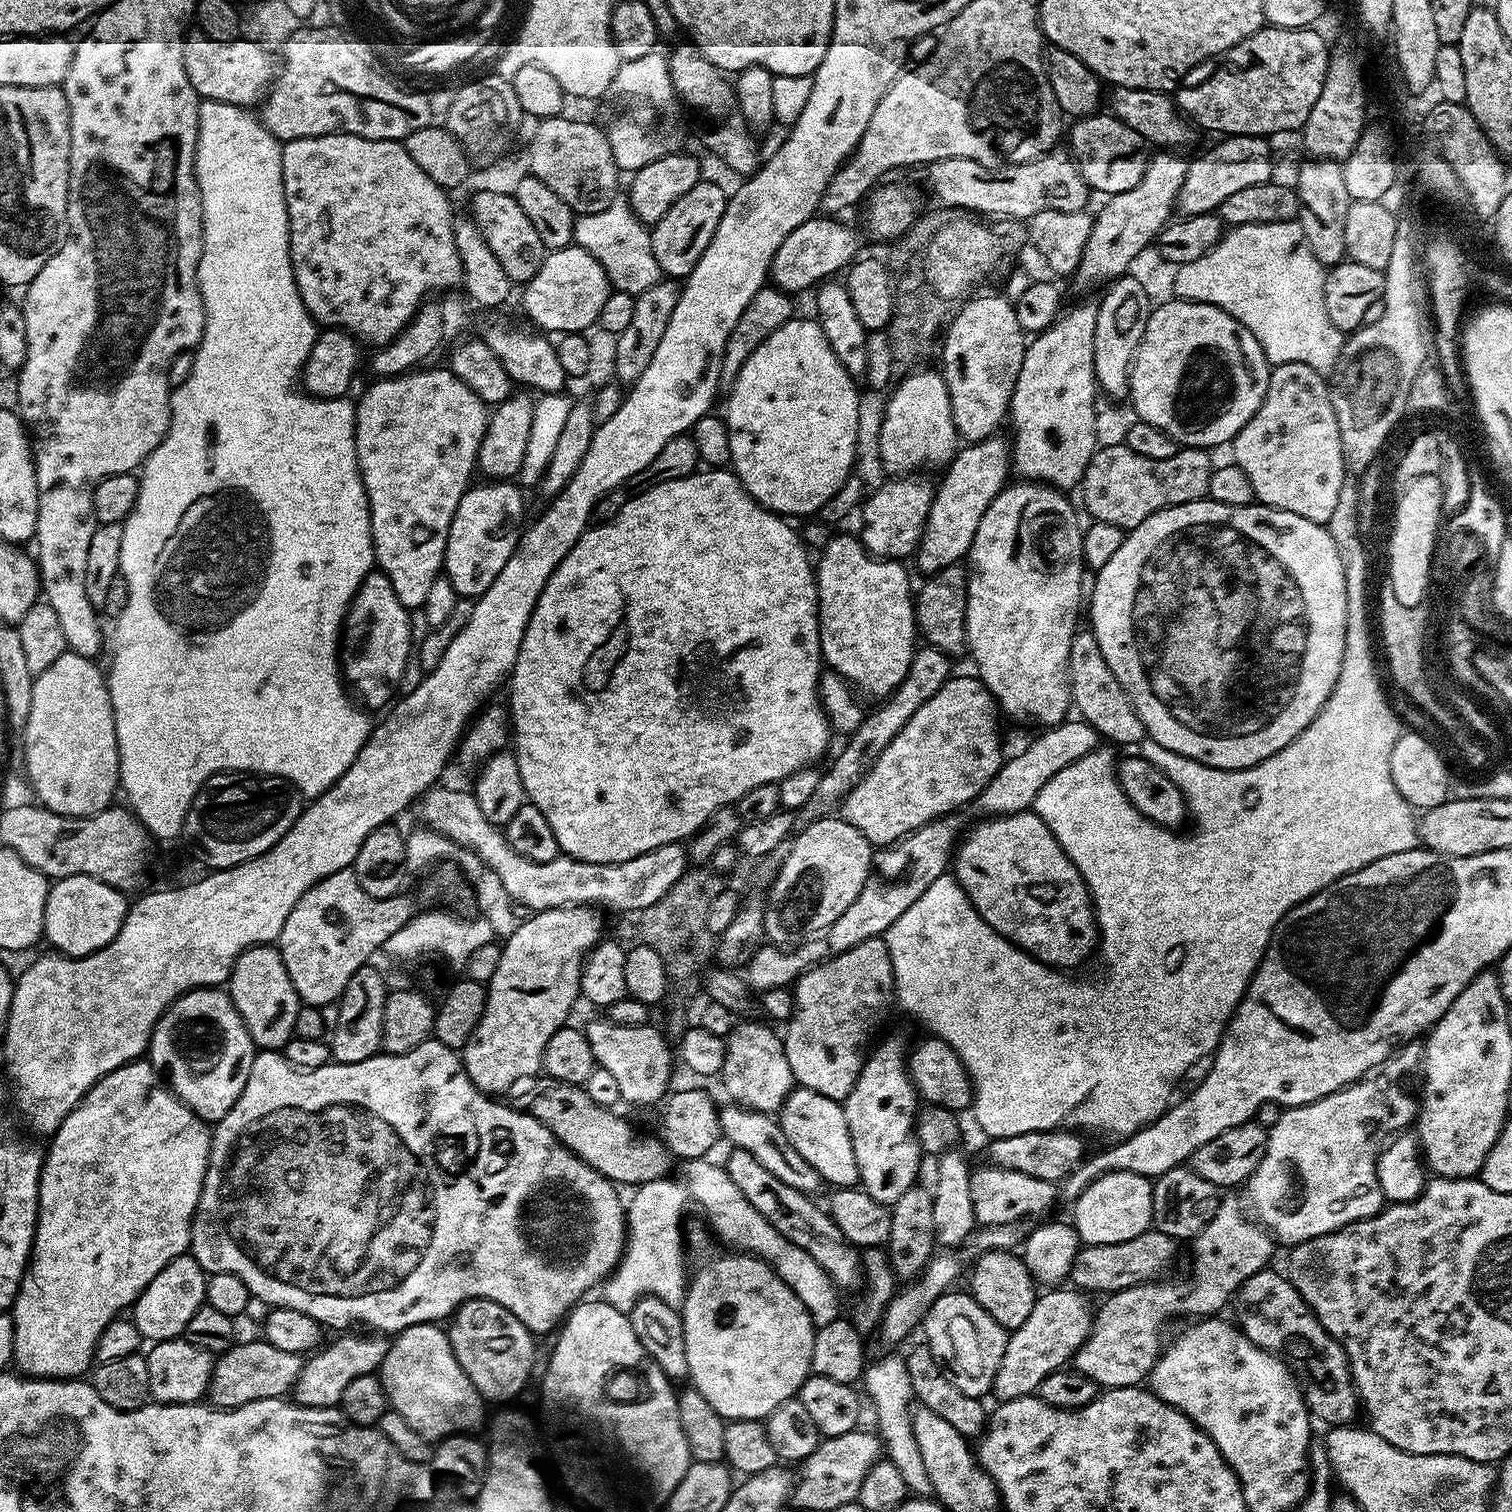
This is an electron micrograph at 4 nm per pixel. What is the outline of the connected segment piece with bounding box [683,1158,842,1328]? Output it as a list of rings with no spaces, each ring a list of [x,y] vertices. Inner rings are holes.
[[[708,1158],[689,1160],[683,1167],[688,1175],[688,1188],[696,1192],[697,1198],[700,1199],[700,1204],[708,1215],[707,1223],[711,1231],[715,1235],[717,1232],[728,1243],[725,1245],[729,1249],[755,1254],[761,1260],[768,1261],[780,1275],[782,1282],[786,1282],[786,1286],[790,1286],[790,1290],[794,1290],[796,1297],[806,1305],[816,1328],[826,1326],[826,1322],[841,1319],[841,1293],[836,1283],[826,1274],[826,1270],[822,1270],[822,1266],[814,1258],[810,1258],[806,1250],[802,1250],[802,1246],[794,1246],[794,1242],[782,1238],[782,1234],[778,1234],[778,1230],[774,1230],[774,1226],[770,1226],[770,1222],[766,1222],[766,1218],[762,1218],[762,1214],[758,1214],[754,1206],[750,1206],[746,1194],[742,1194],[738,1186],[734,1186],[727,1167],[720,1165],[719,1168],[710,1161]]]

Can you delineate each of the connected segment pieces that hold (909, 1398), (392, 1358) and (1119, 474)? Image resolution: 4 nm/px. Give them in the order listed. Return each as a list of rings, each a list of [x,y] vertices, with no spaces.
[[[884,1354],[884,1355],[888,1355],[888,1356],[880,1356],[877,1358],[876,1361],[873,1362],[873,1364],[871,1361],[871,1363],[869,1363],[867,1365],[867,1367],[865,1367],[864,1374],[862,1377],[862,1385],[864,1384],[864,1388],[865,1388],[865,1389],[863,1388],[863,1391],[866,1393],[866,1396],[867,1396],[866,1391],[868,1391],[868,1396],[870,1399],[872,1399],[873,1406],[876,1407],[876,1424],[877,1424],[877,1426],[875,1425],[875,1427],[878,1429],[878,1434],[883,1441],[883,1445],[886,1447],[887,1459],[892,1460],[894,1462],[894,1466],[898,1466],[898,1471],[900,1471],[902,1473],[902,1478],[904,1481],[906,1481],[906,1486],[908,1487],[909,1493],[915,1494],[917,1497],[920,1497],[920,1498],[928,1498],[933,1495],[933,1491],[931,1488],[929,1475],[926,1474],[925,1463],[922,1462],[921,1451],[918,1450],[917,1439],[914,1436],[914,1426],[912,1425],[914,1397],[912,1394],[912,1387],[910,1386],[910,1374],[906,1370],[906,1362],[904,1361],[903,1355],[900,1355],[900,1354],[898,1354],[898,1356],[892,1356],[892,1355],[896,1355],[896,1354]]]
[[[435,1323],[415,1324],[405,1332],[395,1333],[394,1339],[389,1343],[385,1360],[380,1364],[378,1375],[384,1383],[384,1393],[388,1395],[391,1411],[402,1414],[402,1418],[406,1418],[406,1423],[414,1430],[418,1430],[422,1438],[439,1442],[447,1436],[472,1434],[484,1420],[484,1397],[476,1389],[474,1382],[470,1382],[466,1370],[462,1370],[448,1341],[447,1331]]]
[[[1124,443],[1097,447],[1084,471],[1084,504],[1097,521],[1131,530],[1162,508],[1205,499],[1214,467],[1214,461],[1208,456],[1211,455],[1203,448],[1181,447],[1174,458],[1151,460],[1134,454]]]

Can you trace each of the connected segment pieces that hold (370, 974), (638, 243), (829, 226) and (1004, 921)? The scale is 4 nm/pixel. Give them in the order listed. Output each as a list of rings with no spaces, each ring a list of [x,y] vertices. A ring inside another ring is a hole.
[[[371,963],[364,964],[346,983],[346,988],[338,999],[336,1024],[330,1028],[330,1047],[332,1060],[337,1064],[353,1064],[377,1055],[381,1051],[382,1010],[386,1006],[386,998],[390,984]]]
[[[618,196],[615,202],[598,214],[579,215],[573,241],[602,262],[609,283],[617,291],[637,296],[663,279],[663,272],[654,258],[651,233],[634,214],[625,197]]]
[[[813,218],[802,222],[798,230],[786,234],[786,242],[778,246],[772,263],[770,280],[775,287],[789,294],[815,289],[821,282],[835,277],[832,276],[835,272],[843,273],[857,259],[855,230],[836,220],[839,219]]]
[[[1015,812],[1013,816],[998,816],[985,821],[973,830],[968,841],[965,839],[959,845],[954,856],[955,880],[963,886],[978,914],[999,936],[1006,937],[1011,944],[1031,952],[1037,960],[1053,968],[1075,969],[1072,967],[1076,960],[1086,959],[1091,952],[1093,955],[1098,944],[1092,895],[1088,893],[1082,874],[1035,812]]]

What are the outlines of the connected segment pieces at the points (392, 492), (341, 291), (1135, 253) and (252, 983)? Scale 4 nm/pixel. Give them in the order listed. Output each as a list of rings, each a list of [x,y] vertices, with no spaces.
[[[447,367],[428,368],[425,372],[422,371],[411,370],[403,375],[373,379],[371,381],[373,384],[365,390],[364,397],[355,401],[356,461],[360,467],[360,477],[364,480],[364,493],[368,495],[368,511],[372,517],[374,560],[379,571],[387,576],[388,581],[392,583],[392,589],[396,597],[400,599],[400,603],[409,610],[419,609],[423,605],[426,594],[430,594],[432,581],[441,575],[442,554],[448,547],[448,527],[450,522],[456,519],[458,498],[462,498],[464,492],[469,488],[471,480],[468,479],[471,478],[472,472],[474,476],[476,455],[480,449],[482,438],[486,434],[486,426],[490,415],[489,405],[480,400],[478,394],[474,394],[474,390],[470,390],[470,386],[466,386],[466,382],[462,382]]]
[[[335,134],[318,137],[304,137],[292,140],[283,145],[280,153],[282,162],[282,182],[284,183],[284,201],[288,211],[288,249],[294,282],[298,286],[298,294],[312,315],[317,325],[324,328],[339,328],[356,337],[365,345],[383,346],[393,339],[411,322],[412,317],[425,301],[433,294],[444,292],[447,288],[461,287],[464,279],[462,258],[458,254],[458,246],[454,240],[456,220],[452,216],[452,204],[448,201],[449,193],[437,186],[426,174],[422,174],[421,166],[410,158],[403,143],[399,140],[372,141],[370,138],[347,134]]]
[[[1160,150],[1155,154],[1157,156],[1153,155],[1148,161],[1142,182],[1138,182],[1134,190],[1107,197],[1100,213],[1095,213],[1090,238],[1086,238],[1086,250],[1082,250],[1082,258],[1074,273],[1078,287],[1088,288],[1095,280],[1111,282],[1125,275],[1131,269],[1128,267],[1147,250],[1148,243],[1151,240],[1153,243],[1164,225],[1173,219],[1189,161],[1172,150]]]
[[[272,946],[247,948],[236,960],[232,975],[226,981],[232,1004],[244,1019],[253,1044],[260,1050],[280,1050],[294,1035],[294,1018],[302,1001],[291,984],[290,974],[279,951]]]

